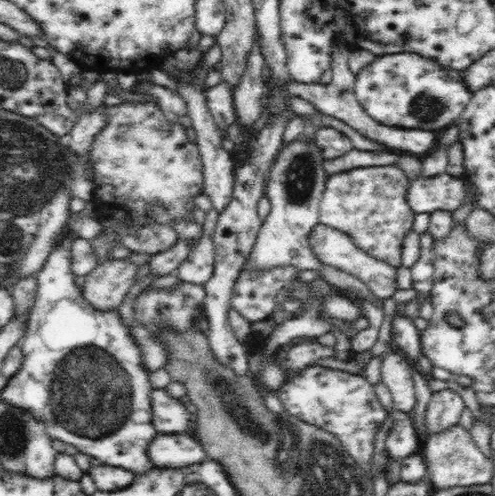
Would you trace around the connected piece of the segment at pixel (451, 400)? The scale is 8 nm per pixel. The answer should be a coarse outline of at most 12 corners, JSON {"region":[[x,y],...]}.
{"region":[[434,392],[426,409],[426,438],[457,426],[464,400]]}

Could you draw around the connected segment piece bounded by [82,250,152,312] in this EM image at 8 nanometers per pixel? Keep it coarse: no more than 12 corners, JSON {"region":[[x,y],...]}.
{"region":[[152,254],[99,262],[85,276],[83,297],[106,312],[117,310],[138,267]]}

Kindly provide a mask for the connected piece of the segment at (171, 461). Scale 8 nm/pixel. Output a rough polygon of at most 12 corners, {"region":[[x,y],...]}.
{"region":[[160,434],[148,446],[154,466],[182,468],[206,460],[186,434]]}

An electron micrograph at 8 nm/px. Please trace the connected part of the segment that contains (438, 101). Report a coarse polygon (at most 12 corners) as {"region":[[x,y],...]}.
{"region":[[416,53],[377,57],[354,76],[380,124],[436,130],[473,94],[463,72]]}

